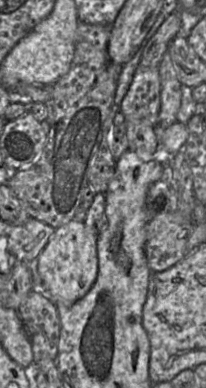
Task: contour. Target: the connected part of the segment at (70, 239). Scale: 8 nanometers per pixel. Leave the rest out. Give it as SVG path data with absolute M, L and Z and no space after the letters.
M75 219L56 228L37 258L43 289L53 302L73 303L91 289L98 274L97 241L98 234Z

